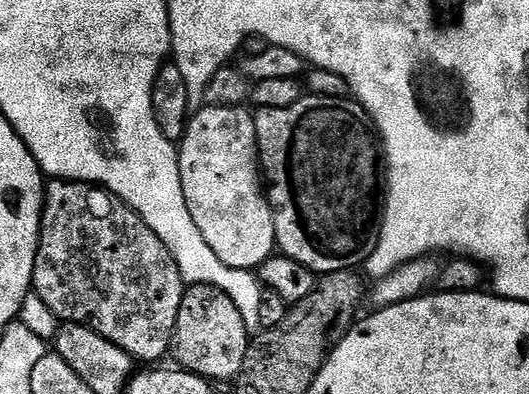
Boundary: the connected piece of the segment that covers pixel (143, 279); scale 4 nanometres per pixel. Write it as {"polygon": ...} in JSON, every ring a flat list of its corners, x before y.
{"polygon":[[53,179,47,187,33,287,55,316,91,325,105,339,141,361,161,359,170,354,187,280,169,246,125,200,95,183]]}

